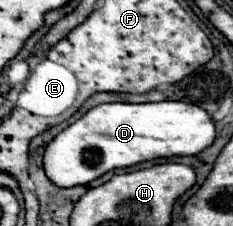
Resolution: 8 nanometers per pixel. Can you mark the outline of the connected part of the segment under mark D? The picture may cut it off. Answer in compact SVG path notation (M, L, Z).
M185 101L157 103L101 103L73 125L65 127L45 149L43 169L57 187L87 185L107 171L131 167L159 157L197 155L215 139L211 115Z

